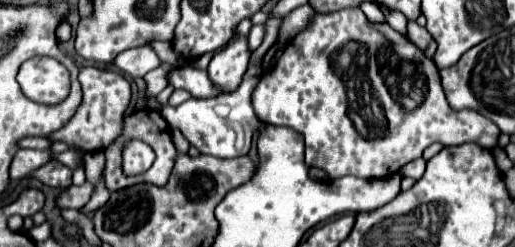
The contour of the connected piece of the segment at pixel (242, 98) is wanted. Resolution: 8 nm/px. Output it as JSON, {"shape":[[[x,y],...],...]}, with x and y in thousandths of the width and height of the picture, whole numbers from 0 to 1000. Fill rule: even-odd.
{"shape":[[[526,73],[515,89],[518,97],[518,138],[515,138],[515,162],[511,178],[491,211],[487,227],[487,259],[483,259],[483,283],[480,300],[472,308],[472,332],[468,348],[449,372],[449,381],[429,381],[421,397],[402,397],[402,405],[390,405],[390,397],[371,397],[363,413],[355,413],[351,429],[317,429],[313,462],[317,478],[328,494],[332,518],[348,518],[355,534],[355,551],[367,567],[371,591],[379,591],[390,623],[406,623],[406,632],[417,632],[417,640],[460,640],[460,632],[476,632],[483,607],[487,607],[487,567],[491,567],[491,543],[507,518],[507,494],[499,486],[499,470],[493,457],[491,429],[487,429],[487,372],[491,356],[499,348],[503,332],[503,308],[507,308],[507,283],[499,275],[499,251],[507,243],[507,227],[515,227],[515,211],[534,178],[538,162],[538,130],[542,130],[542,97],[546,97],[546,73]]]}

